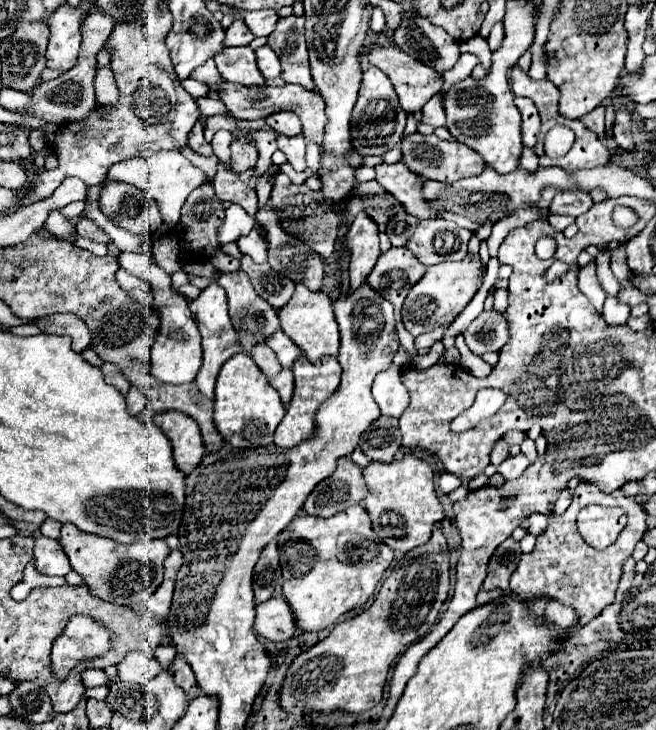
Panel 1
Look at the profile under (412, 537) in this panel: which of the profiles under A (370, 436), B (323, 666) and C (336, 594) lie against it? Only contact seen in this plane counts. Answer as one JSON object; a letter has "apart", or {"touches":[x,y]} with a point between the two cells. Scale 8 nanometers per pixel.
{"A":{"touches":[381,462]},"B":{"touches":[421,544]},"C":{"touches":[373,530]}}

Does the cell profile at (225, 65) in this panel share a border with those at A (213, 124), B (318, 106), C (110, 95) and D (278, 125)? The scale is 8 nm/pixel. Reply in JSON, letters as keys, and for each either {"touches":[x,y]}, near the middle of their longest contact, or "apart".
{"A":"apart","B":{"touches":[244,84]},"C":"apart","D":"apart"}

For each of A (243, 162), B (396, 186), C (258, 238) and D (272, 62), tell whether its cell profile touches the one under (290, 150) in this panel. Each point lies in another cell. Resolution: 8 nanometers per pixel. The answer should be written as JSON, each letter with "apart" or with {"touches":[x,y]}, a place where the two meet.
{"A":"apart","B":"apart","C":"apart","D":"apart"}

